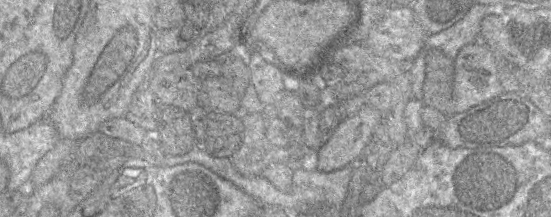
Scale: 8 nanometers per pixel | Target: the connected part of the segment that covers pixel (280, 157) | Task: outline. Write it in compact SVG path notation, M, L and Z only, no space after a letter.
M241 113L244 124L242 146L231 158L236 170L245 177L262 176L263 170L272 163L283 163L292 169L301 167L301 160L306 154L303 145L278 147L266 137L266 118L259 113Z

